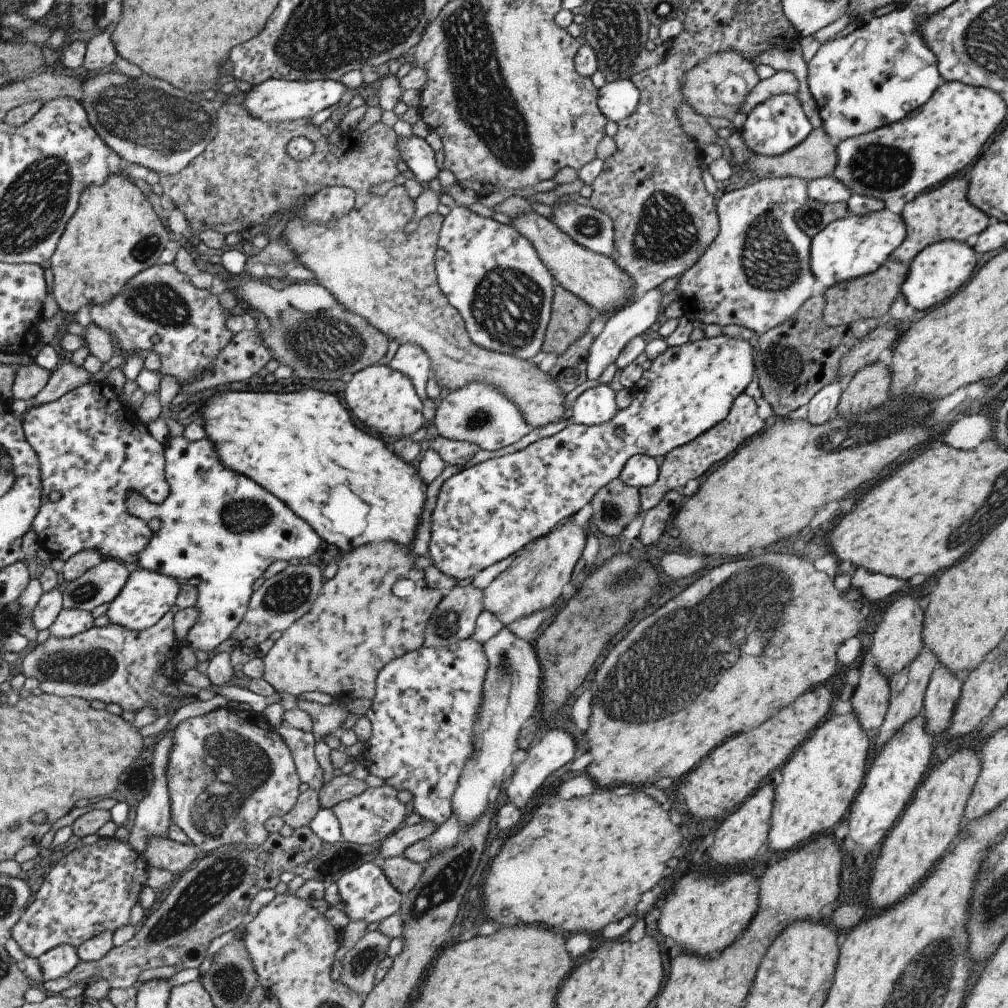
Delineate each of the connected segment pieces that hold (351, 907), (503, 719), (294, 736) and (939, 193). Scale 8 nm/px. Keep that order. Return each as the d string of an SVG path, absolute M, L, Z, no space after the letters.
M365 863L342 874L337 879L336 886L340 898L339 902L342 902L345 906L342 911L347 916L348 922L361 920L366 924L371 924L371 922L379 923L383 918L387 918L391 914L397 914L402 903L402 895L387 882L378 863Z
M501 627L482 644L488 665L483 677L482 698L472 728L472 755L461 769L450 808L455 810L460 829L474 825L492 800L494 791L503 784L503 772L517 749L516 738L521 725L531 717L540 702L541 671L532 642Z
M285 722L273 730L289 747L300 782L305 782L312 791L318 791L324 784L324 772L314 757L314 736L311 732L301 732Z
M951 178L934 188L924 191L921 196L904 204L900 214L904 224L903 242L888 256L889 259L903 263L908 262L927 245L939 241L956 241L967 243L974 239L988 225L989 218L977 207L967 202L968 180Z

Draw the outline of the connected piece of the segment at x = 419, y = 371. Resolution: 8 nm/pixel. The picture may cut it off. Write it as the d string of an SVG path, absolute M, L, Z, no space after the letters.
M411 343L399 345L388 367L404 374L414 386L417 396L425 400L425 381L431 376L428 356L418 346Z

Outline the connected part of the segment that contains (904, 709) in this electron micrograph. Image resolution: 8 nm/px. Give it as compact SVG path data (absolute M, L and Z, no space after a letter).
M922 648L917 656L903 669L899 670L898 673L889 676L888 687L890 688L888 707L883 717L881 726L878 728L877 737L871 743L871 756L872 753L876 753L880 746L892 737L892 734L901 726L905 725L910 718L918 715L922 710L922 702L924 697L924 692L933 672L933 669L939 665L936 656L929 650Z

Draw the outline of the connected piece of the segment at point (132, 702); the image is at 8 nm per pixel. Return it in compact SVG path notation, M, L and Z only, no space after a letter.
M167 613L155 626L142 631L129 630L126 626L110 623L72 637L50 635L44 643L32 645L21 654L20 674L27 679L37 679L43 693L60 697L81 697L88 701L101 700L107 705L117 703L123 710L130 710L134 714L143 706L153 705L160 717L170 702L182 695L188 696L177 689L176 682L181 677L174 670L174 664L167 664L173 658L173 615Z

